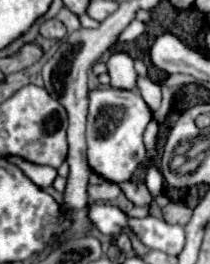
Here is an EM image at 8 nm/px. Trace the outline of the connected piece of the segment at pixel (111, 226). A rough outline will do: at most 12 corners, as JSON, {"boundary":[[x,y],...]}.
{"boundary":[[94,203],[88,217],[104,235],[118,235],[128,217],[114,205]]}

